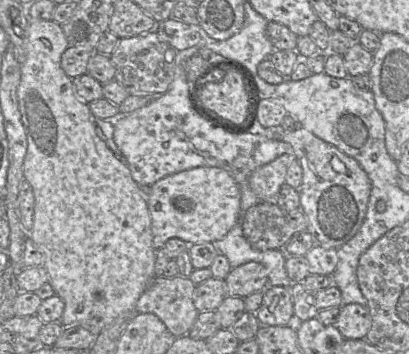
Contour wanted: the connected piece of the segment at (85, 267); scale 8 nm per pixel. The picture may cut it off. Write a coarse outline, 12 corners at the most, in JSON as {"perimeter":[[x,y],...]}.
{"perimeter":[[59,23],[17,89],[29,237],[97,336],[155,278],[148,202]]}

